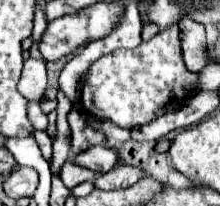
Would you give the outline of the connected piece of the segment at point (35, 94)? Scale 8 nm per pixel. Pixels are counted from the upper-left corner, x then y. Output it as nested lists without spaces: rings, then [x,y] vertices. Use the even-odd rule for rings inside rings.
[[[26,59],[22,77],[18,83],[18,91],[28,99],[28,101],[40,101],[46,89],[46,61],[44,59]]]

